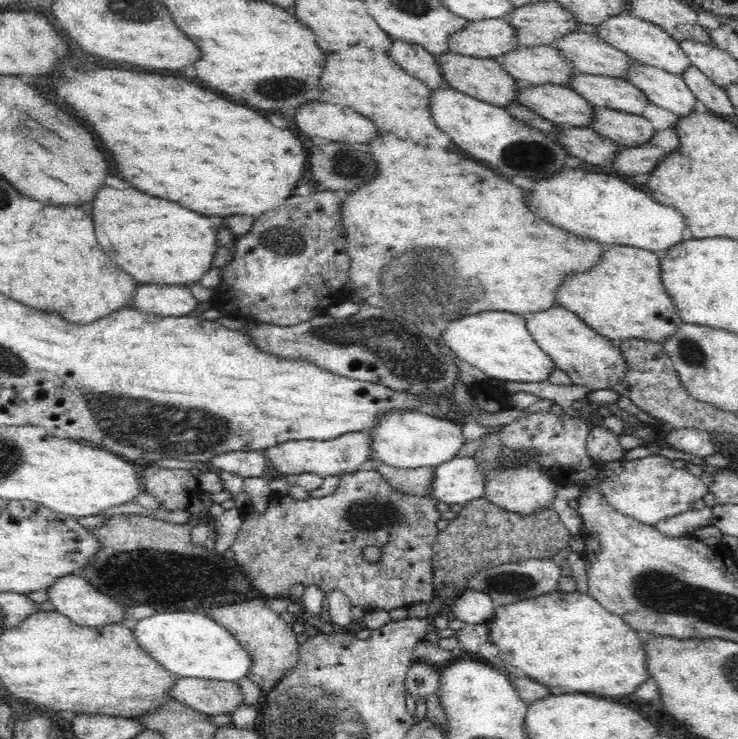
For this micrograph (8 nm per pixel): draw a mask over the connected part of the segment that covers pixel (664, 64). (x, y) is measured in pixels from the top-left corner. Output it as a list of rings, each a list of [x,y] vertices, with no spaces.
[[[620,14],[614,18],[606,18],[606,22],[597,24],[597,35],[606,44],[621,50],[633,60],[648,66],[654,66],[672,74],[681,74],[691,65],[688,57],[680,48],[679,41],[674,40],[665,30],[660,27],[634,17],[630,14]]]

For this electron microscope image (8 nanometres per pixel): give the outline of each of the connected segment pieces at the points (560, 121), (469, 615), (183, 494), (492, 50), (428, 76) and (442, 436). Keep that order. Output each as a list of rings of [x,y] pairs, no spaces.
[[[556,84],[520,85],[515,102],[560,126],[586,127],[593,119],[592,106],[576,91]]]
[[[468,589],[451,604],[447,615],[466,624],[480,624],[494,616],[495,606],[496,602],[488,592]]]
[[[148,466],[142,472],[141,482],[146,493],[156,498],[166,512],[186,509],[200,490],[198,478],[188,469]]]
[[[503,18],[470,21],[464,28],[449,36],[449,52],[476,58],[499,58],[501,54],[520,47],[514,29]]]
[[[392,39],[391,47],[386,52],[410,76],[420,80],[428,89],[448,89],[444,76],[440,74],[435,56],[423,46]]]
[[[390,409],[382,413],[376,426],[370,430],[372,453],[375,458],[396,468],[415,469],[438,467],[458,458],[457,452],[468,441],[462,435],[462,425],[448,419],[433,417],[408,409]]]

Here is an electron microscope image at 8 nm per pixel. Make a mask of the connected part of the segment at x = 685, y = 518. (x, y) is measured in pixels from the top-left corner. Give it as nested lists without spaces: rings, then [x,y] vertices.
[[[707,505],[700,510],[687,510],[682,514],[658,521],[654,528],[668,538],[682,538],[691,536],[693,531],[709,528],[712,518],[712,507]]]

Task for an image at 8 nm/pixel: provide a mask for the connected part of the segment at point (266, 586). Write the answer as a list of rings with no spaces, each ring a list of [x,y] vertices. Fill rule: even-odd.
[[[358,470],[353,473],[346,473],[341,478],[336,491],[329,496],[324,496],[324,498],[311,497],[306,500],[295,500],[288,495],[278,496],[274,493],[272,498],[268,500],[267,509],[262,513],[256,511],[256,509],[252,507],[252,504],[240,508],[239,511],[243,516],[243,521],[236,540],[230,548],[233,552],[231,557],[234,558],[234,563],[244,572],[245,576],[249,576],[250,584],[269,598],[280,597],[289,599],[289,590],[294,584],[303,584],[304,587],[310,586],[310,584],[316,584],[324,594],[330,594],[332,590],[343,592],[351,602],[351,606],[358,606],[358,608],[362,608],[365,612],[376,610],[389,612],[390,610],[394,610],[394,608],[407,608],[417,603],[425,603],[428,605],[435,595],[432,573],[433,550],[431,548],[442,525],[442,519],[440,519],[441,512],[437,511],[435,507],[436,504],[437,501],[434,501],[434,499],[430,497],[394,491],[390,483],[376,470]],[[366,546],[375,546],[380,549],[382,560],[380,560],[378,564],[370,564],[362,557],[362,550],[364,550]]]

